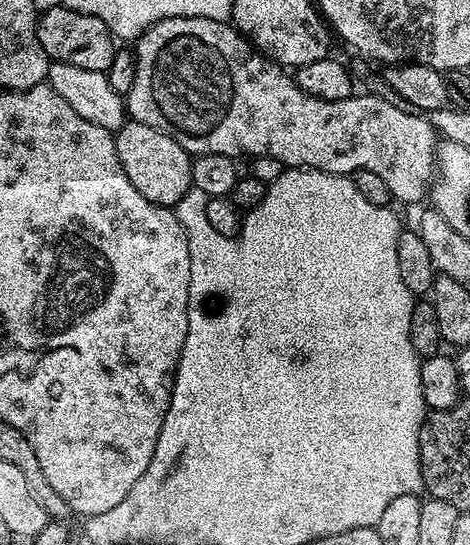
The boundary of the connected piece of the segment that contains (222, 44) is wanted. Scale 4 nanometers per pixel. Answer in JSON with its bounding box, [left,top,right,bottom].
[127,16,439,204]

